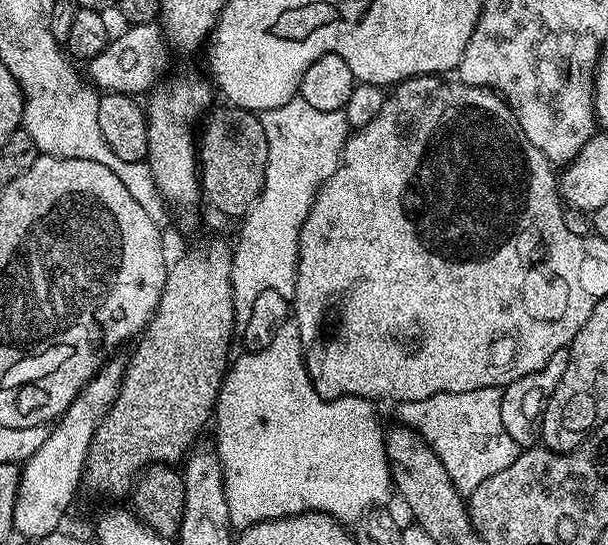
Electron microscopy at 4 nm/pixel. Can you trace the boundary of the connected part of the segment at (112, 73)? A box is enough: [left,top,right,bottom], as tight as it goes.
[86,24,169,95]

